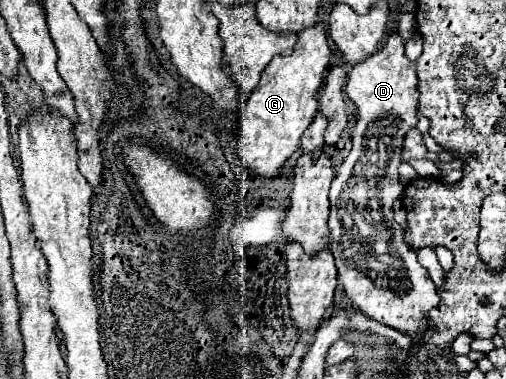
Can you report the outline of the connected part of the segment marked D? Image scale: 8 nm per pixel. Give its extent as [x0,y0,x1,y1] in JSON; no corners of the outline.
[329,20,439,336]

